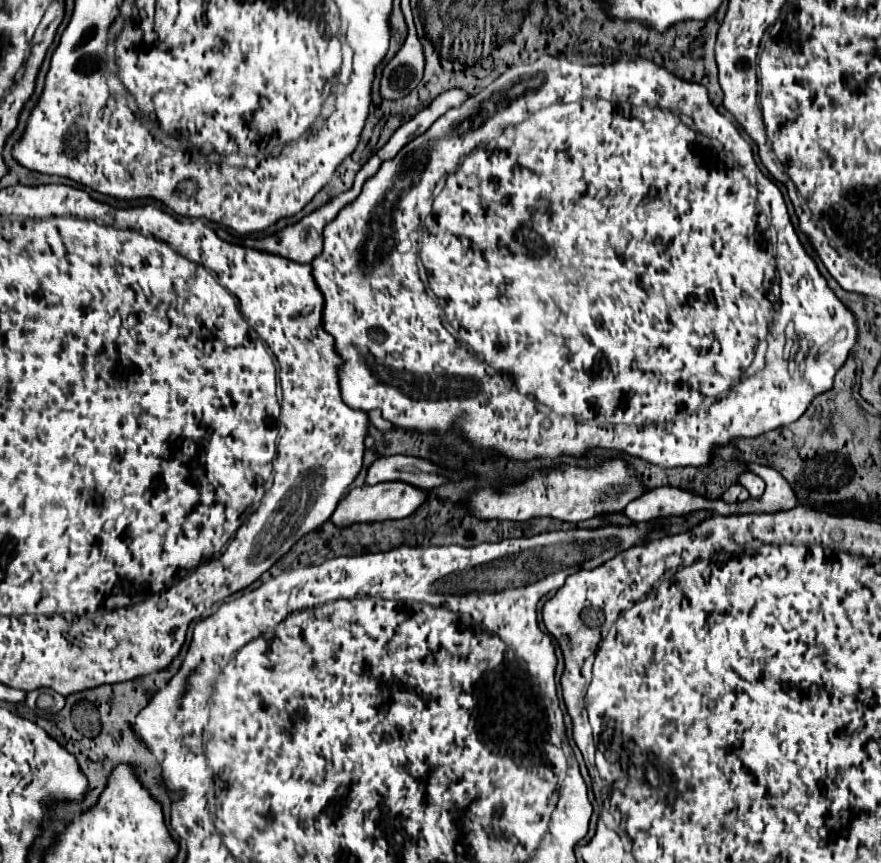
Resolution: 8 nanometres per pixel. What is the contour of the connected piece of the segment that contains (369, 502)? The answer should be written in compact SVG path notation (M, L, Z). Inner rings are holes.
M381 482L377 486L363 486L363 488L353 488L337 506L333 512L331 520L337 526L349 526L355 522L377 522L377 520L395 520L395 518L407 518L411 516L429 496L427 490L417 488L407 482Z

